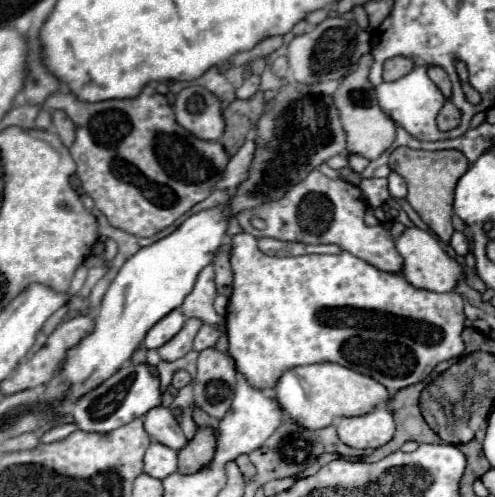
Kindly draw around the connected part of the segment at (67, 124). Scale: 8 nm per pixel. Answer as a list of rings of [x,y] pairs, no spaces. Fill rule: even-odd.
[[[56,110],[52,114],[52,122],[54,122],[54,128],[56,128],[56,134],[60,136],[60,140],[70,146],[74,142],[74,132],[76,132],[76,126],[72,124],[72,120],[62,112],[62,110]]]

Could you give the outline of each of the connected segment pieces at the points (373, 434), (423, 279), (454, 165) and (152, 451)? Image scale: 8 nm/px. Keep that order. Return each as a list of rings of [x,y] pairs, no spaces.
[[[378,404],[372,412],[356,418],[338,418],[338,438],[358,450],[374,450],[392,440],[396,424],[386,404]]]
[[[410,226],[396,238],[396,250],[402,256],[404,264],[400,274],[416,288],[430,290],[430,292],[450,292],[462,276],[462,266],[452,260],[440,246],[440,242],[426,230]]]
[[[396,148],[390,154],[388,166],[398,172],[408,184],[406,200],[418,212],[422,222],[440,238],[442,244],[448,244],[454,228],[452,228],[452,202],[454,202],[454,188],[456,182],[468,170],[468,160],[460,150],[412,150],[412,148]]]
[[[152,442],[144,456],[144,472],[158,480],[164,480],[176,470],[178,470],[178,450],[168,448],[160,442]]]

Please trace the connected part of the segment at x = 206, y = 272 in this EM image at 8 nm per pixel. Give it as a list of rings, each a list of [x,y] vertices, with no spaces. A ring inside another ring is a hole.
[[[208,264],[194,284],[194,290],[186,296],[182,304],[182,312],[186,318],[198,318],[206,324],[218,324],[222,326],[224,318],[218,316],[212,308],[212,302],[216,298],[216,286],[214,286],[214,266]]]

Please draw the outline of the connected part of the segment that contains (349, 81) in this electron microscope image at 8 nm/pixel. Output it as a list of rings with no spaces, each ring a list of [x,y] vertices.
[[[364,54],[360,58],[358,68],[352,74],[348,74],[338,86],[338,90],[334,92],[334,100],[336,100],[336,106],[340,108],[340,118],[344,120],[344,130],[348,136],[348,150],[354,154],[366,156],[368,160],[374,160],[382,152],[386,152],[396,138],[396,122],[382,112],[382,108],[378,106],[376,90],[368,80],[372,62],[374,62],[372,54]]]

